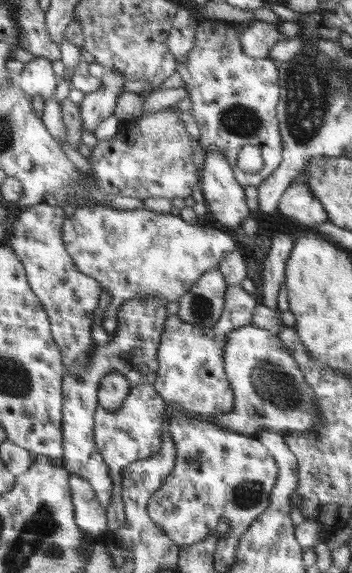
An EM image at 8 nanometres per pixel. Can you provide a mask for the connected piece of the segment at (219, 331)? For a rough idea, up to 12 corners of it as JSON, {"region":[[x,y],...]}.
{"region":[[226,288],[209,328],[165,319],[153,383],[165,403],[214,422],[234,409],[229,333],[257,295]]}

